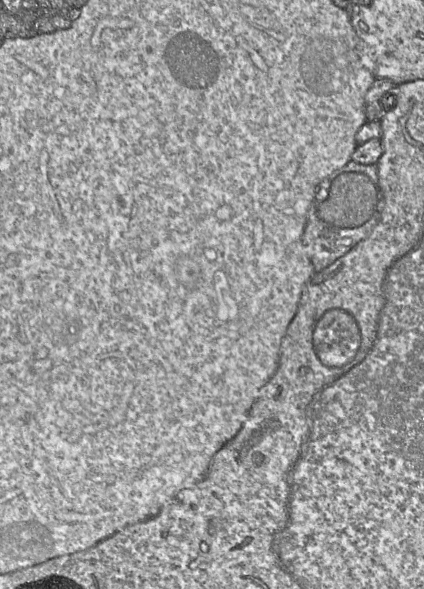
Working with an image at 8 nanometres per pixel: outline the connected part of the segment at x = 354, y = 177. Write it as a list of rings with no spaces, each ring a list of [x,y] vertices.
[[[349,161],[317,187],[302,236],[304,249],[316,272],[321,271],[366,239],[378,224],[384,209],[377,165]]]

